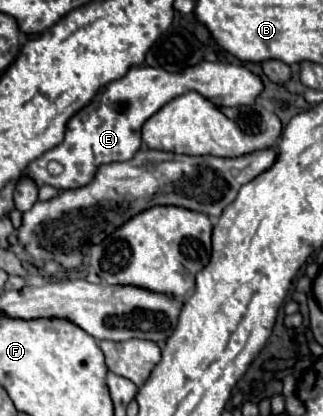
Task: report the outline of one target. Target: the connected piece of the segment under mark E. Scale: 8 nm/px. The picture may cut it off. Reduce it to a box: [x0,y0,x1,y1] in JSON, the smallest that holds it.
[22,63,264,191]

